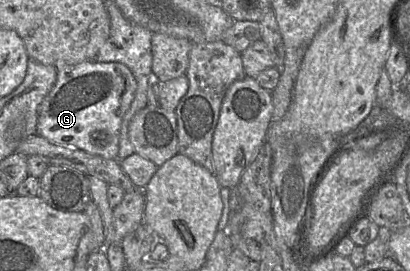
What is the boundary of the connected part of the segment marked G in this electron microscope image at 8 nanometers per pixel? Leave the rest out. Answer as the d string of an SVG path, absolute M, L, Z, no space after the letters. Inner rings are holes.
M86 61L75 65L57 62L55 66L57 79L39 107L36 134L63 146L77 148L106 159L117 160L120 128L137 89L137 82L132 72L124 64L118 62Z

